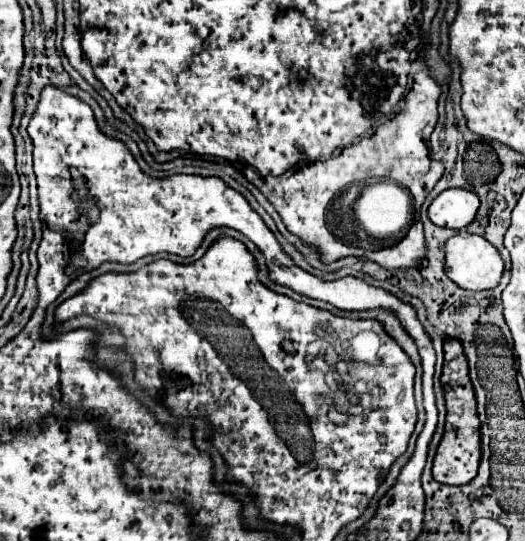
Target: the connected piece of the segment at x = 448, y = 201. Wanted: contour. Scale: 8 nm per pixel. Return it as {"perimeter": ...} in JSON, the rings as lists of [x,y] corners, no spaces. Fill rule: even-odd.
{"perimeter":[[[447,189],[429,205],[429,219],[439,227],[463,229],[479,209],[479,199],[465,189]]]}

